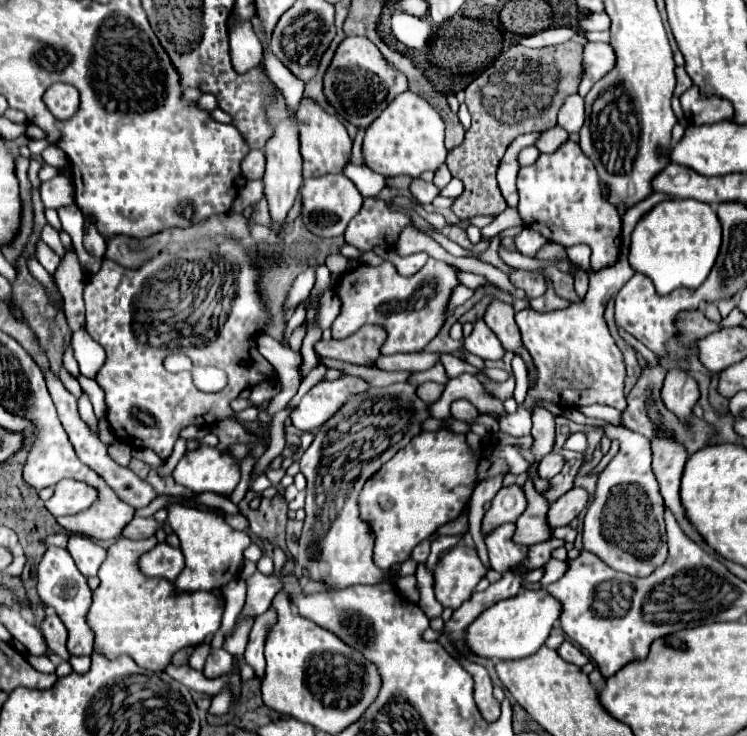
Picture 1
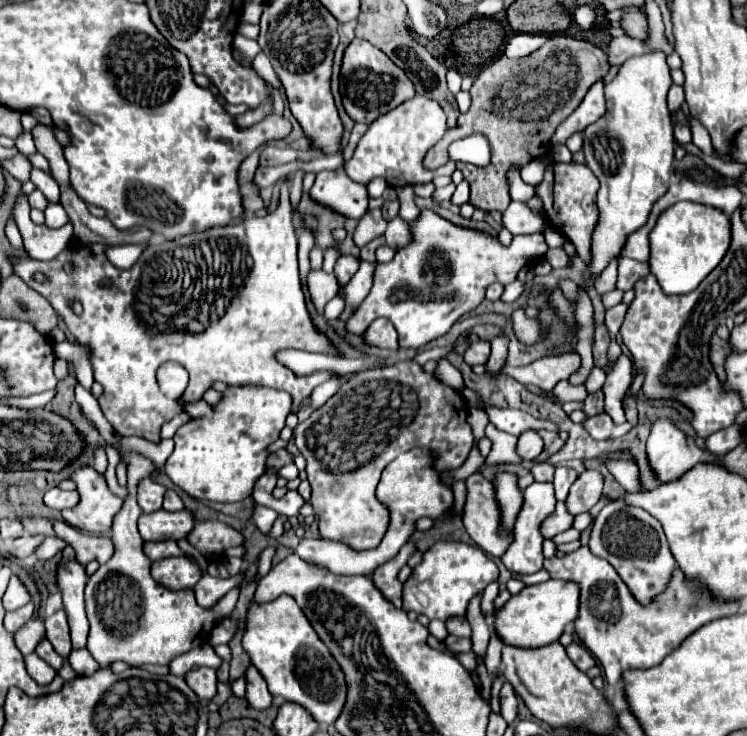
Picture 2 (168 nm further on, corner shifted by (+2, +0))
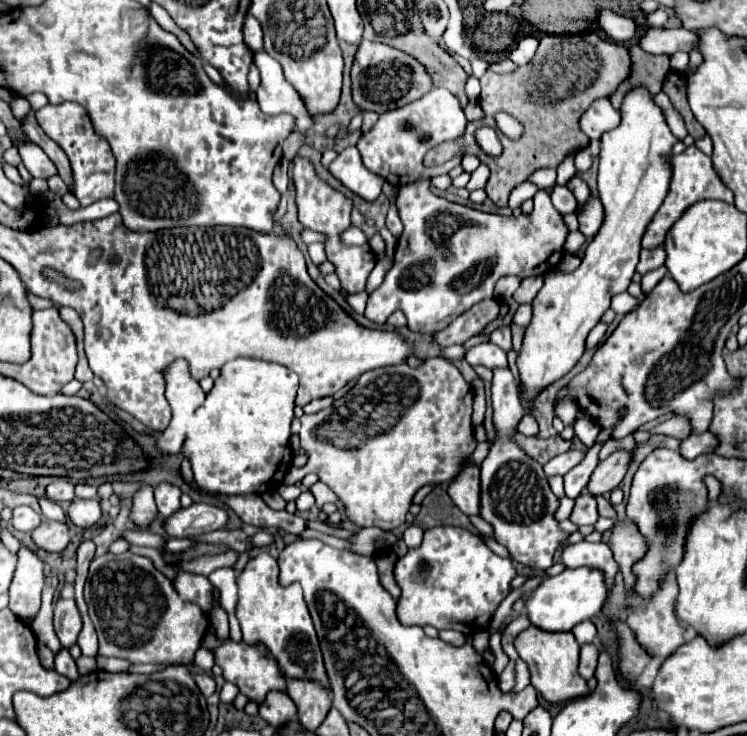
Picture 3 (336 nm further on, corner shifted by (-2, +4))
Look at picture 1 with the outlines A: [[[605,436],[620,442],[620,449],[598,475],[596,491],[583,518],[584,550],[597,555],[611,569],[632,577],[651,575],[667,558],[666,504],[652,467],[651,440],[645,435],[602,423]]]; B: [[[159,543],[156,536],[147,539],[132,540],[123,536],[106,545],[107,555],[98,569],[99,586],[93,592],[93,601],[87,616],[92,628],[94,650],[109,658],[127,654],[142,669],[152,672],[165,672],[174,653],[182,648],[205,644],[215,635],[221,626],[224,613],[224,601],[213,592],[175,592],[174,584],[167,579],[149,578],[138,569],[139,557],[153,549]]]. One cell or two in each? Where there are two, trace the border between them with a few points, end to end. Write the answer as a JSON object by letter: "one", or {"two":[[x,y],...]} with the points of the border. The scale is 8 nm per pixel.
{"A":"one","B":"one"}

